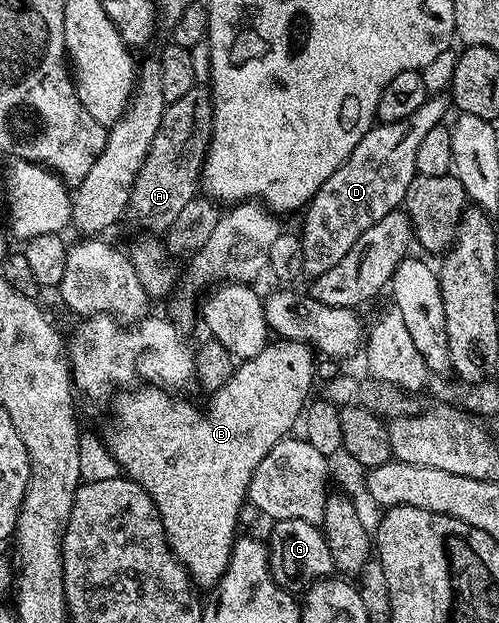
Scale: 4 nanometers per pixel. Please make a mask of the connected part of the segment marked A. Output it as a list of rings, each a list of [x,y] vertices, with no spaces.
[[[198,86],[187,90],[183,98],[165,105],[165,113],[161,119],[159,130],[149,147],[147,158],[143,166],[138,170],[135,178],[135,186],[131,190],[131,198],[127,209],[128,219],[133,219],[141,227],[153,234],[164,234],[169,227],[179,218],[183,206],[191,202],[198,195],[199,185],[202,183],[201,167],[205,164],[205,155],[211,142],[213,133],[213,98],[210,89]]]

